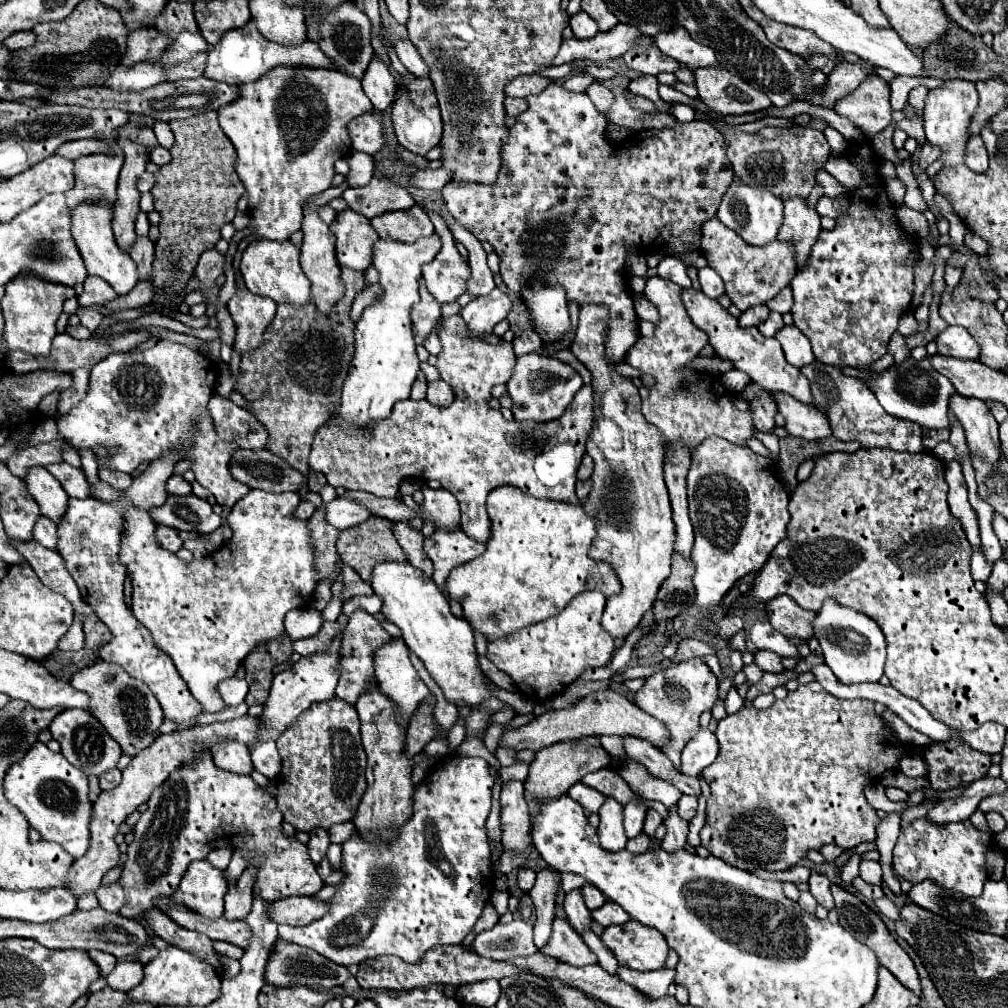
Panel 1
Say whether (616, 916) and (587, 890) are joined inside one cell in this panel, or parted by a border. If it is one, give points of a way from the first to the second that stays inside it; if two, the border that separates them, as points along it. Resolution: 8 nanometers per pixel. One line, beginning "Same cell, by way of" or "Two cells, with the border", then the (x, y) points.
Two cells, with the border (591, 912), (594, 911), (594, 909), (598, 909), (598, 907), (602, 907), (604, 903), (607, 903)

